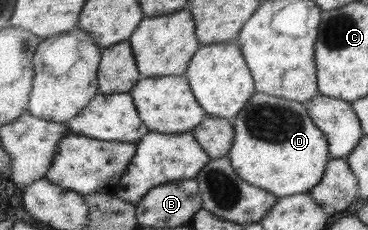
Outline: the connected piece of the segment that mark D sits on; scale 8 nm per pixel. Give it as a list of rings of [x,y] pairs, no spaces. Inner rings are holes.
[[[256,92],[233,124],[236,137],[229,158],[236,172],[251,185],[261,186],[261,189],[267,189],[269,193],[281,198],[310,192],[324,179],[328,162],[331,160],[328,138],[312,120],[305,105],[301,105],[299,101]]]

